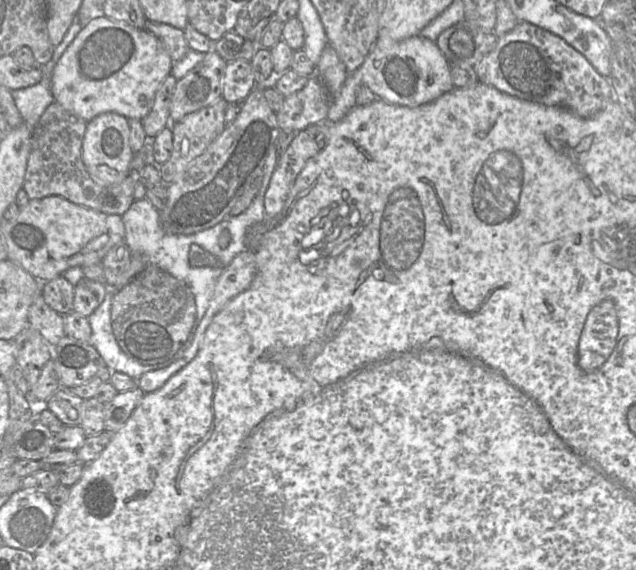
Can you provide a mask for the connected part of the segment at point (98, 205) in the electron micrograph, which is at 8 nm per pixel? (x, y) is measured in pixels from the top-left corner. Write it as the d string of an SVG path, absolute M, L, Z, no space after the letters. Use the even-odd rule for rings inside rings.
M53 101L32 129L31 150L23 189L29 199L61 196L73 204L104 214L122 216L134 202L134 189L146 165L134 155L124 179L115 185L99 186L90 177L82 160L82 144L88 122Z

